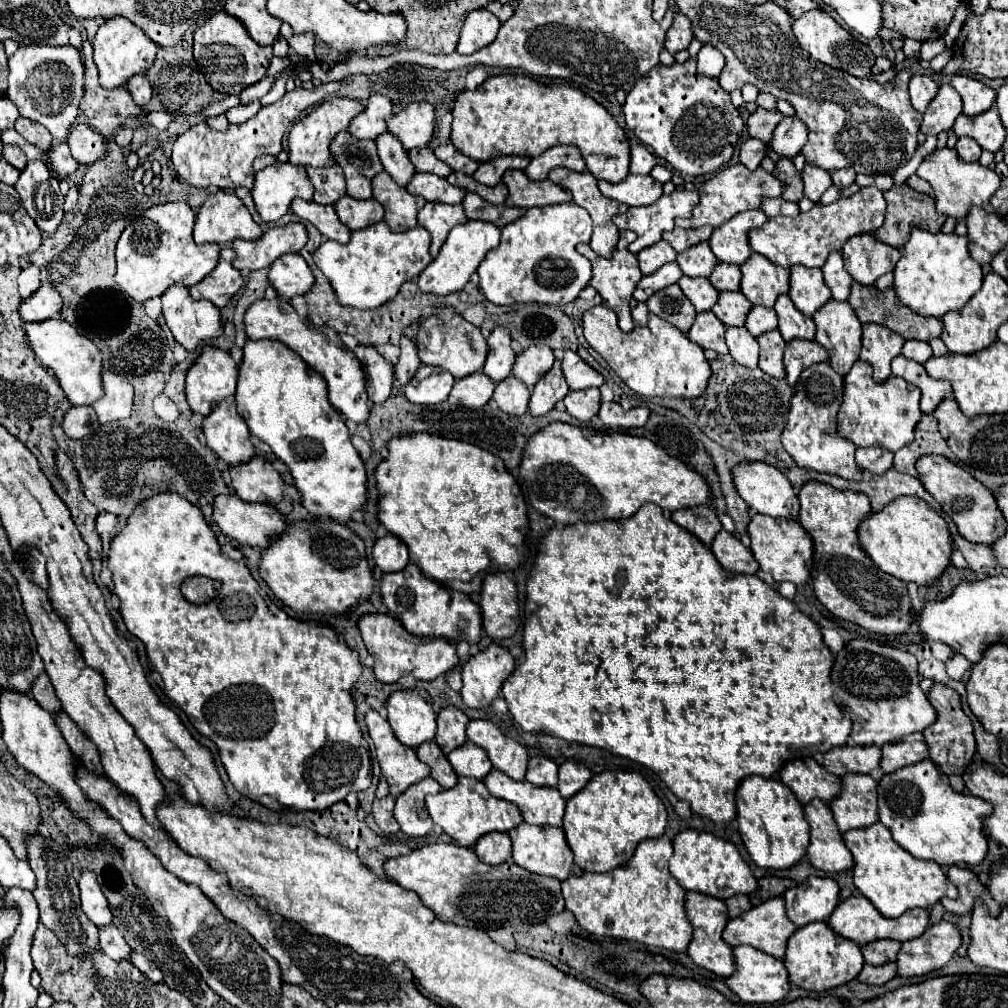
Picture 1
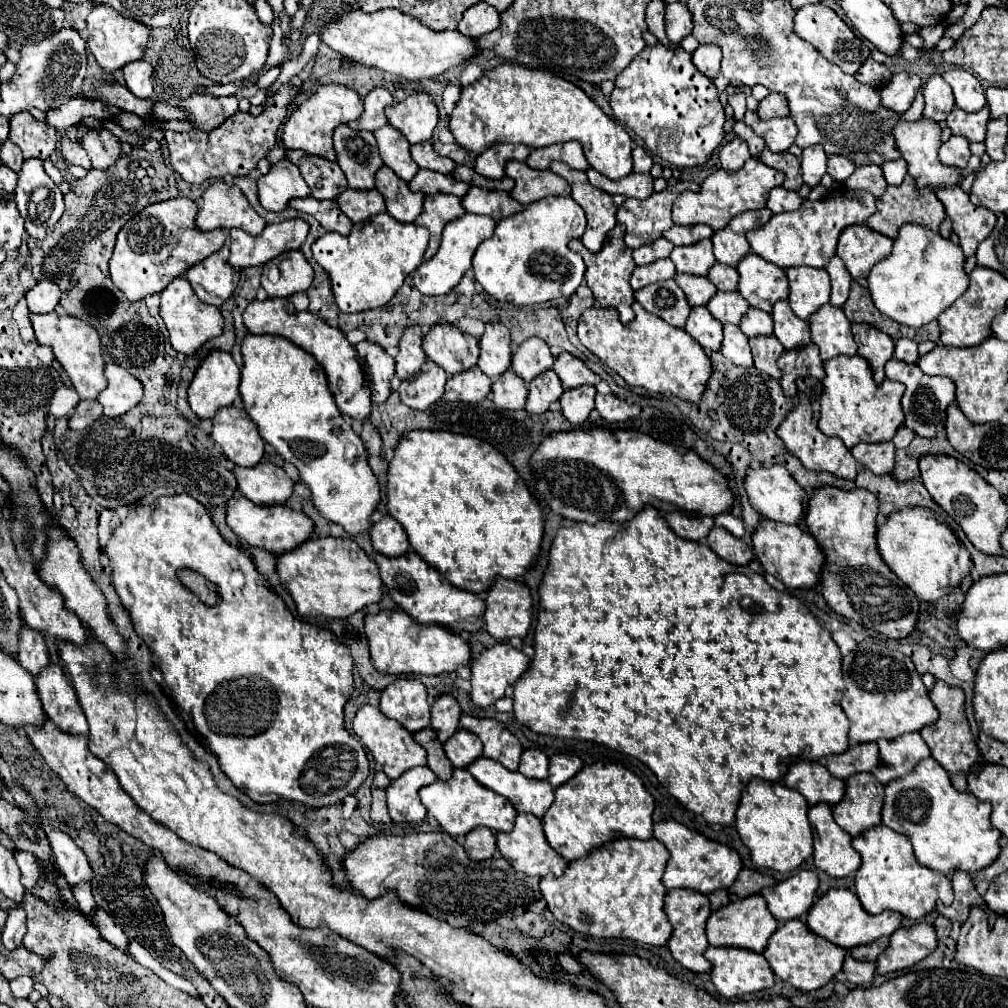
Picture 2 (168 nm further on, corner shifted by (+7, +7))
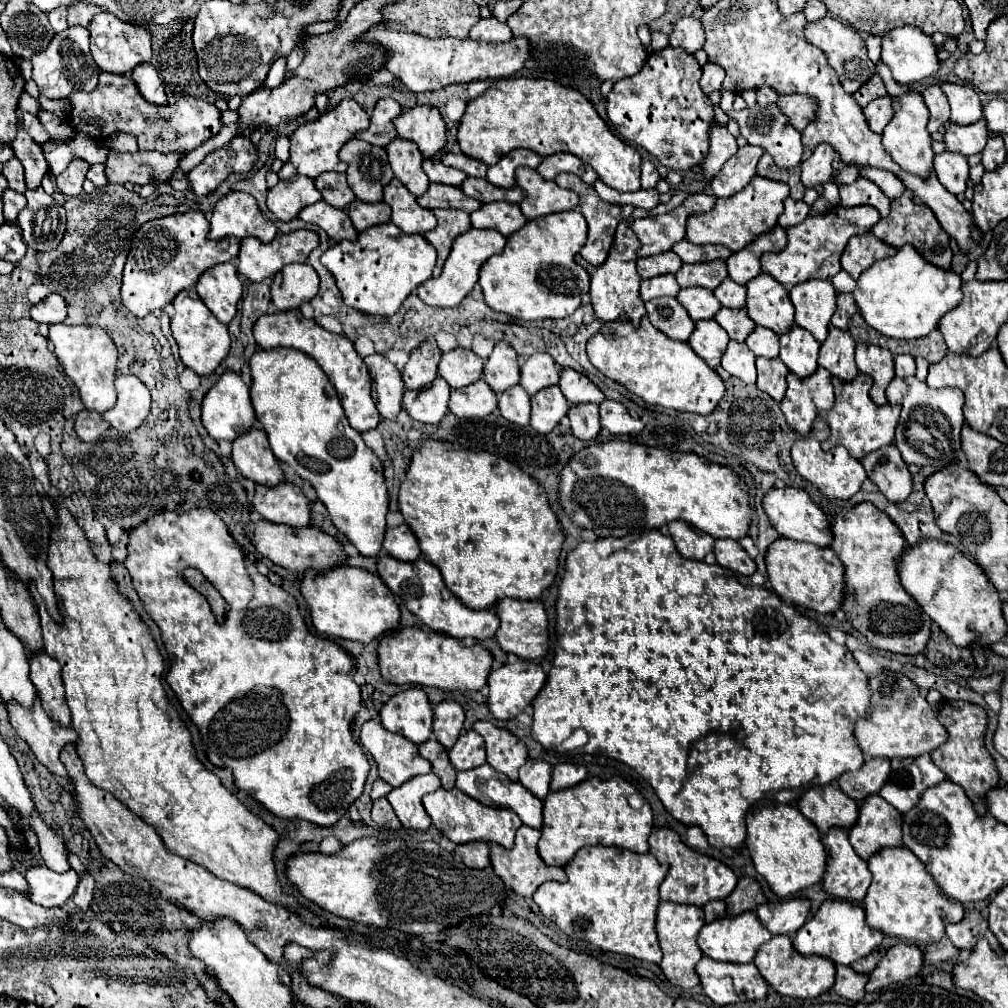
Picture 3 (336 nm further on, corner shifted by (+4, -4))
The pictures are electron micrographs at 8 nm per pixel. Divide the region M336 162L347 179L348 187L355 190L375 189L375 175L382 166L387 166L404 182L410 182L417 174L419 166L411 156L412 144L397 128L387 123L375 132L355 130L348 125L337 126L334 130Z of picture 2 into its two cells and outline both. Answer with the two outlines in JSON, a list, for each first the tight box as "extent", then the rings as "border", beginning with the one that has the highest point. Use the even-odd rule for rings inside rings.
[{"extent":[373,123,420,182],"border":[[[389,123],[375,130],[373,135],[384,165],[391,168],[404,182],[410,182],[420,169],[411,156],[412,144],[405,135]]]},{"extent":[334,125,384,190],"border":[[[348,125],[334,130],[336,162],[355,190],[375,189],[375,175],[384,166],[373,132],[355,130]]]}]

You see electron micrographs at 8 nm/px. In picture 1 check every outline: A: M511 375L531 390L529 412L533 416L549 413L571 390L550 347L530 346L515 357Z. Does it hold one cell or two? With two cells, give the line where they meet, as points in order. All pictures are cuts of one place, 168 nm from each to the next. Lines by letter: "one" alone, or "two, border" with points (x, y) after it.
A: two, border (556, 364), (533, 385), (532, 389)

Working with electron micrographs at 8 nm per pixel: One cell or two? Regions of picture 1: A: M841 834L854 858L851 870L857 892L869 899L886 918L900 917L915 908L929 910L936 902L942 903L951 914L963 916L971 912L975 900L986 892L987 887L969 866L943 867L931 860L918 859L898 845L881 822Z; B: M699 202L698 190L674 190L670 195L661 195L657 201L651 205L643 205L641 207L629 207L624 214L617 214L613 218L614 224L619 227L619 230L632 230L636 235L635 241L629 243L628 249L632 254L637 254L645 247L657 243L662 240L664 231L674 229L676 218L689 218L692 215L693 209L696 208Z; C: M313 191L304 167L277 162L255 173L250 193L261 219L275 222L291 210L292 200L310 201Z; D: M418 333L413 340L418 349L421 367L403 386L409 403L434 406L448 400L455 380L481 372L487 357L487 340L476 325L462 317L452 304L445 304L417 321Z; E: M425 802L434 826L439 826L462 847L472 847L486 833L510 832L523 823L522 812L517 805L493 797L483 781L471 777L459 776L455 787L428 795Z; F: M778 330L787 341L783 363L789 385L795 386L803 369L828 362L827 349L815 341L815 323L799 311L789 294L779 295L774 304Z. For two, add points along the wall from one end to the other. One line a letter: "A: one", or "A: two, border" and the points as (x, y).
A: two, border (945, 867), (945, 877), (956, 888), (957, 896), (955, 898), (943, 897), (938, 901)
B: one
C: one
D: two, border (421, 364), (441, 366), (455, 379)
E: one
F: two, border (814, 340), (794, 338), (787, 342)

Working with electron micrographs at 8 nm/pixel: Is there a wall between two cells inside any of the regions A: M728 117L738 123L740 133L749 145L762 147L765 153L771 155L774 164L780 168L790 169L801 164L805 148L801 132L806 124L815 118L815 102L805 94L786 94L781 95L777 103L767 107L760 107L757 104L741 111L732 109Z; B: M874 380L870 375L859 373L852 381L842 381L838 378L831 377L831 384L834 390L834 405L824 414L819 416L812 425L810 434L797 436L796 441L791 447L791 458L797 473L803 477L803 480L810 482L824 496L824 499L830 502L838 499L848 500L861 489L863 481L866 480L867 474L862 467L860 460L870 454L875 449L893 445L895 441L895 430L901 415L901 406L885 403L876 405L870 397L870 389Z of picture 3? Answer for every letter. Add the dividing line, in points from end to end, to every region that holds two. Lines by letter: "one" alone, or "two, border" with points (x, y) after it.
A: two, border (777, 103), (778, 109), (787, 121), (800, 132)
B: two, border (824, 416), (828, 433), (820, 445), (825, 449), (841, 445), (855, 459), (859, 460)

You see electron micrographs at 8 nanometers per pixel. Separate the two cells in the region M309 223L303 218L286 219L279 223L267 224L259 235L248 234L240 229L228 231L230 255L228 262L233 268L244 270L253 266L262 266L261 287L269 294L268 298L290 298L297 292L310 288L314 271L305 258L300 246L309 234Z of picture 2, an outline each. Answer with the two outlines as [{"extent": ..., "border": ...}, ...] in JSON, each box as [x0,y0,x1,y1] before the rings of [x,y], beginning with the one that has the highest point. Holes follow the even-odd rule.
[{"extent":[228,218,309,270],"border":[[[303,218],[286,219],[279,223],[267,224],[259,235],[248,234],[240,229],[228,231],[230,255],[228,262],[233,268],[244,270],[253,266],[262,266],[272,258],[276,258],[288,250],[300,250],[309,234],[309,223]]]},{"extent":[261,250,314,298],"border":[[[288,250],[262,264],[261,287],[269,294],[268,298],[290,298],[297,292],[304,292],[310,288],[314,279],[314,271],[300,250]]]}]

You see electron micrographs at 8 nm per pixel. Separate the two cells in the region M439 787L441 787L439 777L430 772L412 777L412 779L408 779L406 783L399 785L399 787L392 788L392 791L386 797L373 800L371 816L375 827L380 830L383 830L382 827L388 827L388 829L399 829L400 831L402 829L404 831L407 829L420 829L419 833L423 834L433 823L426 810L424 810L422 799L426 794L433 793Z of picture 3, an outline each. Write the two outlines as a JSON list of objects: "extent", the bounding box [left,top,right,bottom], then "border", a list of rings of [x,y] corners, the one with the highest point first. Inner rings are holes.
[{"extent":[386,773,441,834],"border":[[[425,773],[408,779],[399,787],[392,788],[386,795],[392,805],[396,817],[400,820],[404,831],[420,829],[420,834],[432,825],[432,819],[424,810],[422,799],[428,793],[433,793],[441,787],[441,781],[435,773]]]},{"extent":[371,797,403,831],"border":[[[386,797],[373,800],[371,816],[375,827],[378,827],[380,830],[383,830],[382,827],[399,829],[400,831],[403,829],[400,820],[396,817],[396,813],[394,813],[393,807]]]}]

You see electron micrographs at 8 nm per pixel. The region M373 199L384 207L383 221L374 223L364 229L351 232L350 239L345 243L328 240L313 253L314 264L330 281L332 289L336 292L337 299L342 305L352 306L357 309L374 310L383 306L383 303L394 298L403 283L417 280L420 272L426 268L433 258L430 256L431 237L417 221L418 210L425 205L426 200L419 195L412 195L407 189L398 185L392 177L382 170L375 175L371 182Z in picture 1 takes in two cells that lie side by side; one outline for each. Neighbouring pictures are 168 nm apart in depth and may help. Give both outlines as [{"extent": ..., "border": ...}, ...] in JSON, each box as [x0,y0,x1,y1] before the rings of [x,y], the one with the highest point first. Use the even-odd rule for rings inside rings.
[{"extent":[371,170,427,233],"border":[[[384,170],[374,176],[371,186],[373,199],[384,207],[383,221],[390,230],[400,233],[418,225],[418,210],[427,203],[423,197],[409,193]]]},{"extent":[313,221,433,310],"border":[[[380,221],[351,232],[345,244],[331,240],[324,242],[313,253],[313,260],[330,281],[342,305],[374,310],[394,298],[403,283],[417,280],[420,272],[433,260],[429,251],[430,243],[430,234],[419,224],[412,229],[394,233],[385,221]]]}]

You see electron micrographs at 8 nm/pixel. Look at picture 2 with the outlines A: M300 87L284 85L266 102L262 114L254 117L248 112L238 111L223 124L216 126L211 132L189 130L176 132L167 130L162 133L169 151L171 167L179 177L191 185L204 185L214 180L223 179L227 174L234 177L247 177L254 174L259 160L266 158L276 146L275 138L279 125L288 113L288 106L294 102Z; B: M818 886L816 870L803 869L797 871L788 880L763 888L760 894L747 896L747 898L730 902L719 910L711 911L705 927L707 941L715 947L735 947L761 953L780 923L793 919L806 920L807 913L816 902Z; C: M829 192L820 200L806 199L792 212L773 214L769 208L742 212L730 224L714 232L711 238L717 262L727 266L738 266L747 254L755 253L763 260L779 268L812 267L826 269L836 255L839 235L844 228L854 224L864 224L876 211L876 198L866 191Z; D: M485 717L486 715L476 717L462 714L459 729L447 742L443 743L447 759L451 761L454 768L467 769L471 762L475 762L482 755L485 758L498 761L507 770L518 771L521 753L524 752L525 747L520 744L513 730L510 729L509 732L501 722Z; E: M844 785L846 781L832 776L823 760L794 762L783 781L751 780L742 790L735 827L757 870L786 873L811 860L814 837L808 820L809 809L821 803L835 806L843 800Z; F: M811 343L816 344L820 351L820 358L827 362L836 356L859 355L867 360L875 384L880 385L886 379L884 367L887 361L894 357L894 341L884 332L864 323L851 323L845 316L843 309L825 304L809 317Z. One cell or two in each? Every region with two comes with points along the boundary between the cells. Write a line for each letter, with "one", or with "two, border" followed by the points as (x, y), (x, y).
A: one
B: two, border (759, 895), (766, 903), (766, 907), (772, 917), (779, 923)
C: two, border (773, 214), (766, 223), (751, 230), (745, 236), (751, 251)
D: two, border (460, 727), (473, 732), (478, 737), (481, 742), (482, 754)
E: two, border (782, 782), (788, 787), (795, 789), (809, 807)
F: two, border (852, 323), (851, 332), (858, 354)

